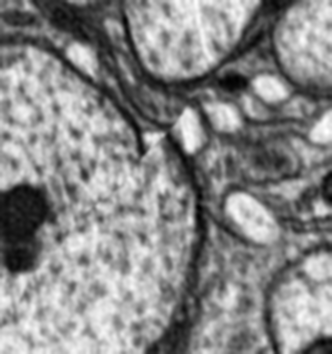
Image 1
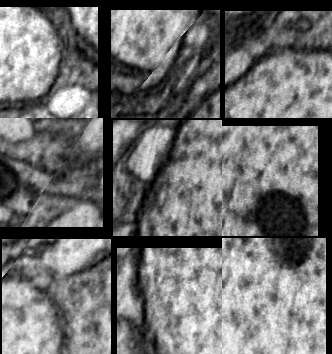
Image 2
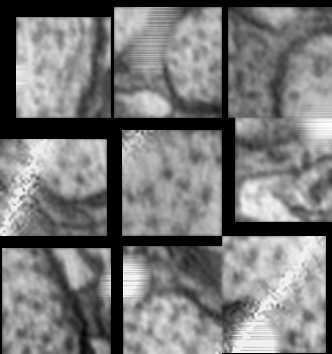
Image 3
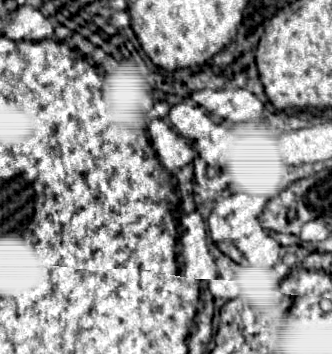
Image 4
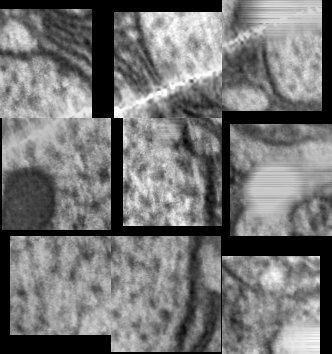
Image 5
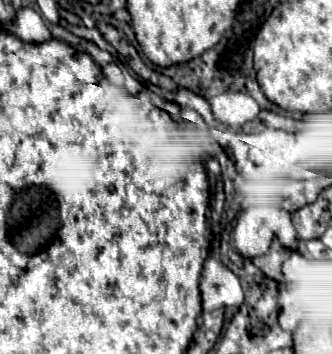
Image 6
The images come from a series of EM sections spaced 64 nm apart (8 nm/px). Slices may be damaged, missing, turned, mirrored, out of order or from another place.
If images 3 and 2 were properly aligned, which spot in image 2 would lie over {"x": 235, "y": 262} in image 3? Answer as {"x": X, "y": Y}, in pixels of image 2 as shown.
{"x": 285, "y": 155}

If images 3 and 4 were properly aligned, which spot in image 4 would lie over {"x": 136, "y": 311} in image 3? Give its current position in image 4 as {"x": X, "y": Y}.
{"x": 6, "y": 57}

